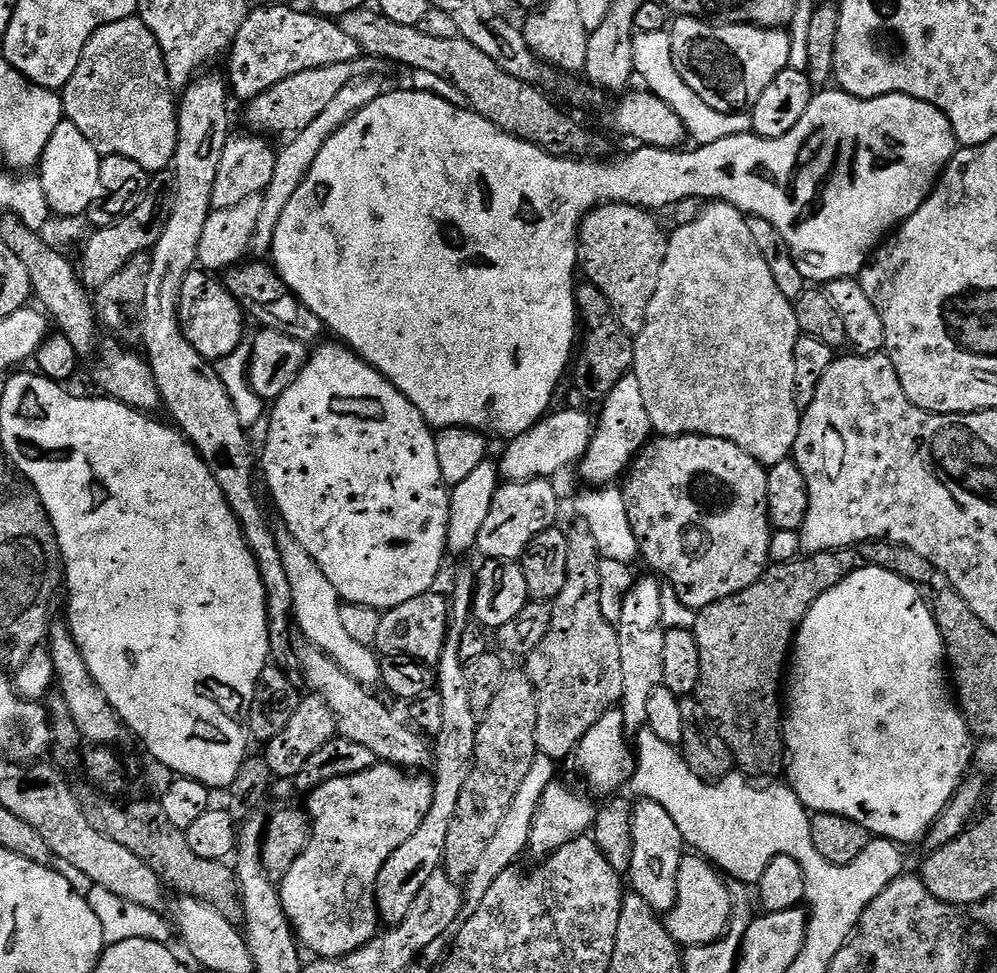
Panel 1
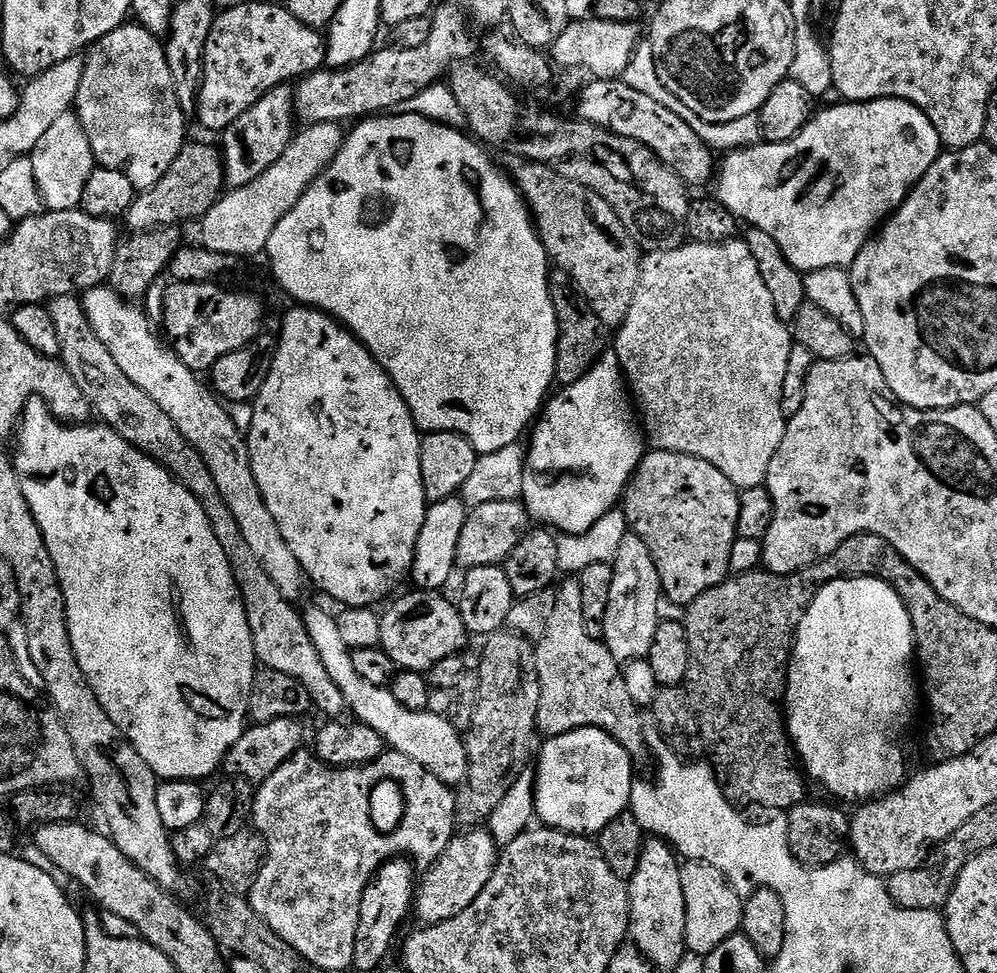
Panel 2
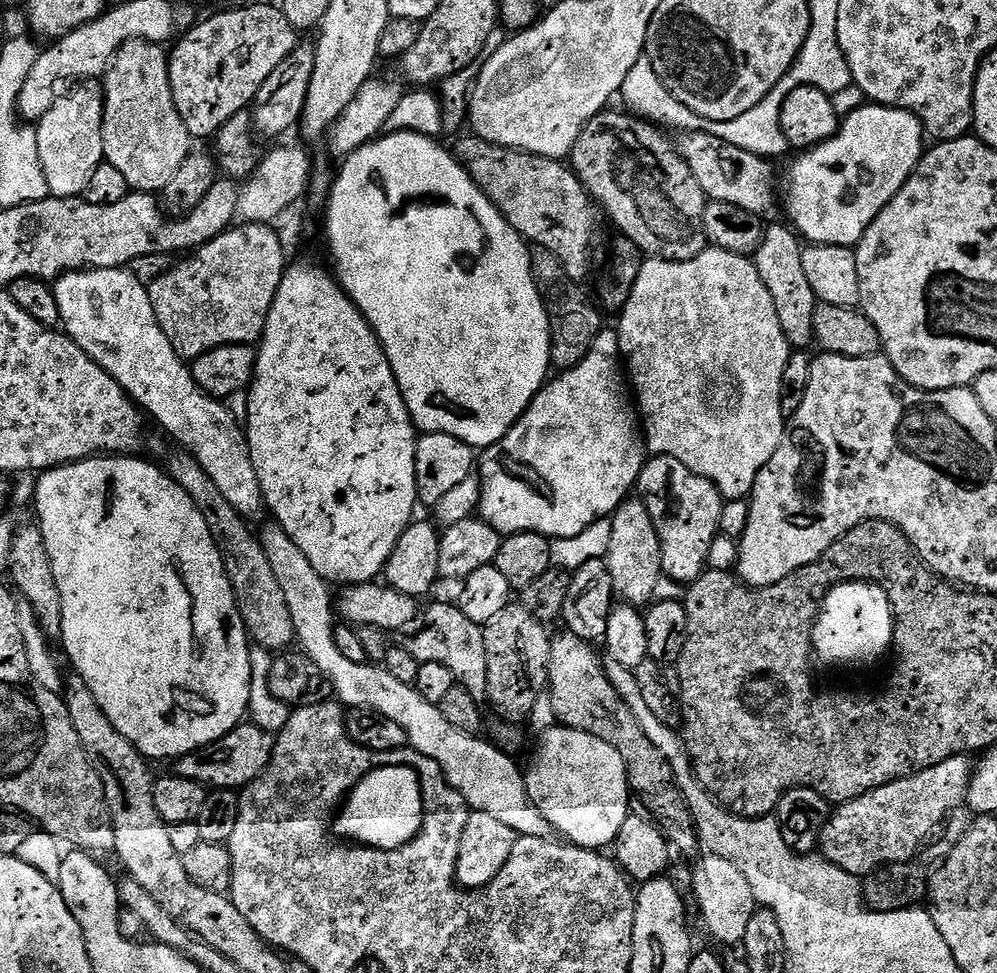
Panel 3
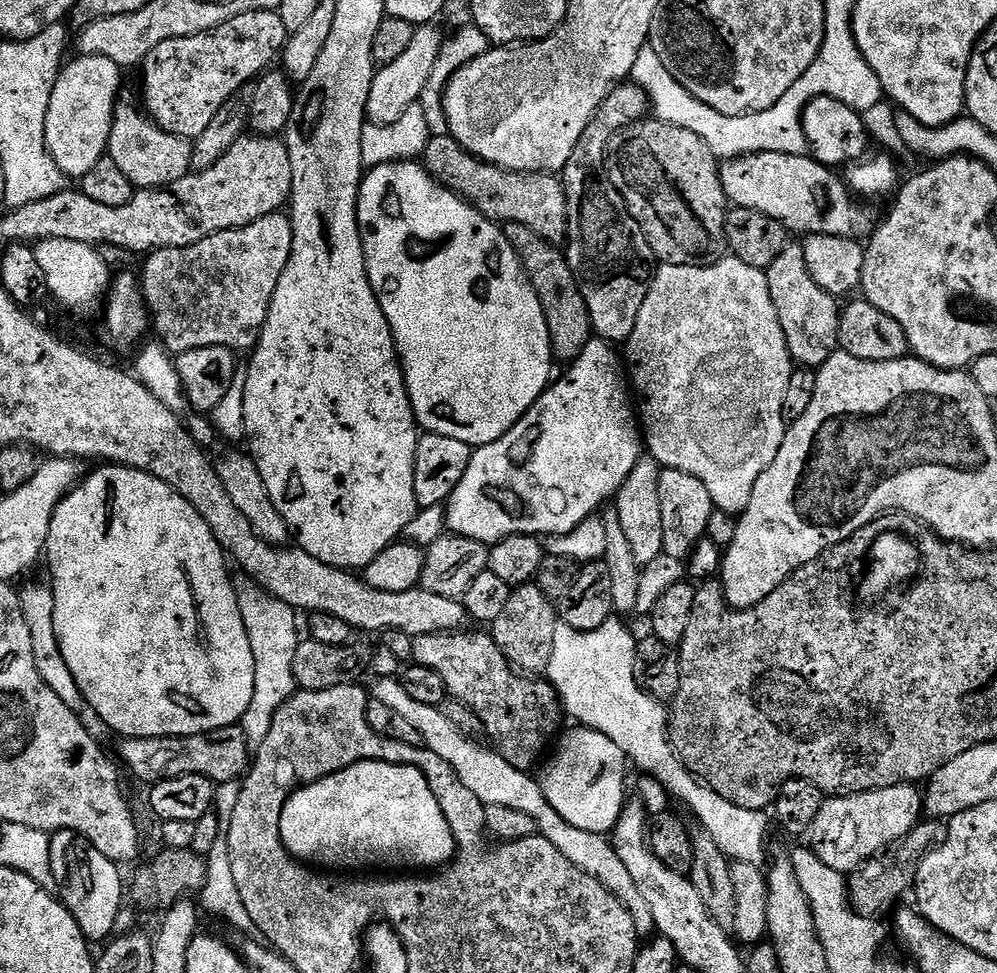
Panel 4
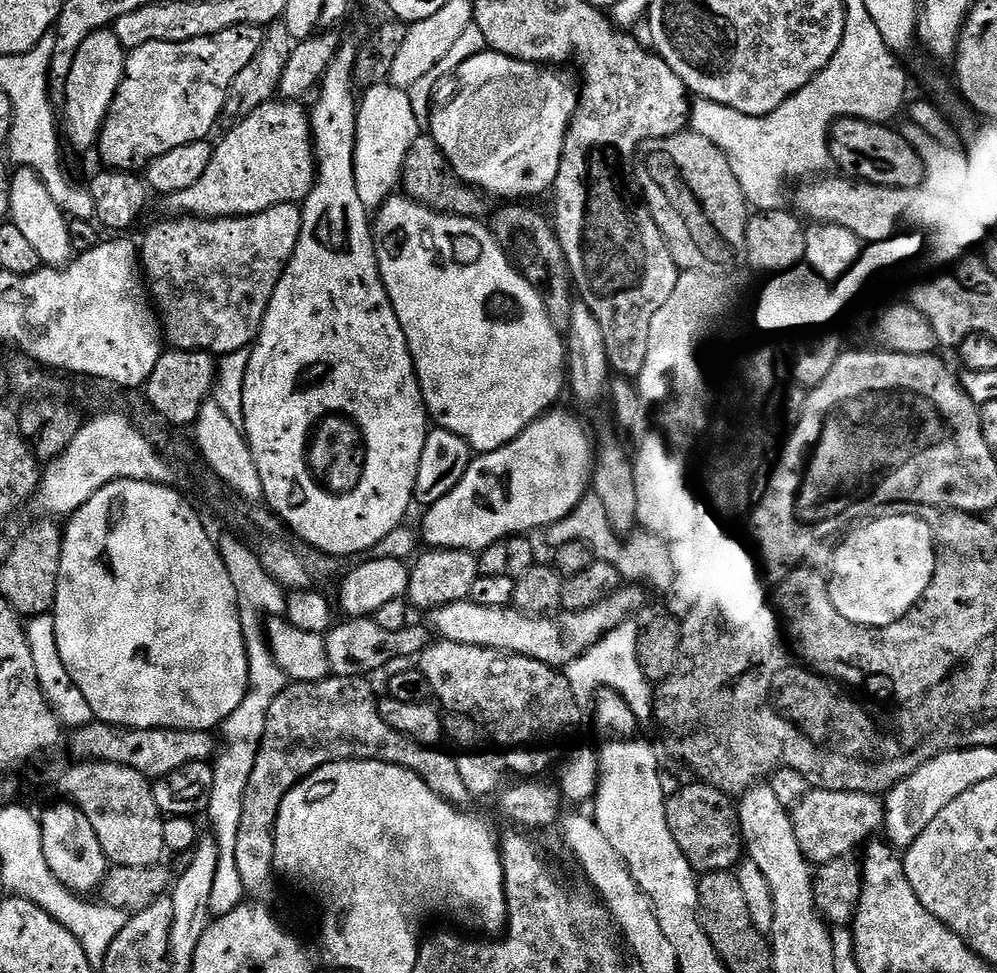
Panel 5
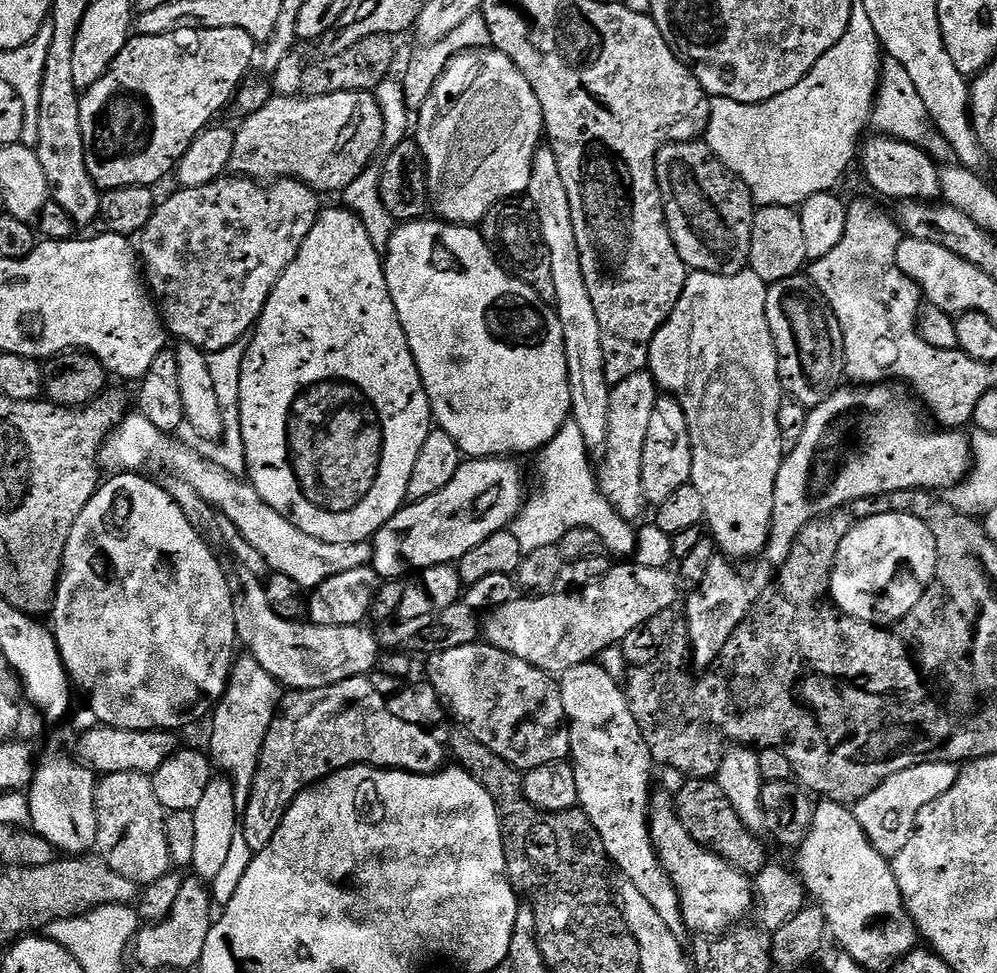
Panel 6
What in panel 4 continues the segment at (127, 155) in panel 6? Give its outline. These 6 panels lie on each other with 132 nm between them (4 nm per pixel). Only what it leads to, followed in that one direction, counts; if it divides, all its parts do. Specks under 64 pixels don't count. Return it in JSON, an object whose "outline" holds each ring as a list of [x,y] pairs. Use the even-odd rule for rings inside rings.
{"outline":[[[247,11],[214,30],[154,46],[142,65],[147,115],[170,134],[195,138],[210,126],[214,114],[239,93],[236,91],[244,83],[255,81],[273,65],[272,60],[283,51],[289,35],[279,11]]]}

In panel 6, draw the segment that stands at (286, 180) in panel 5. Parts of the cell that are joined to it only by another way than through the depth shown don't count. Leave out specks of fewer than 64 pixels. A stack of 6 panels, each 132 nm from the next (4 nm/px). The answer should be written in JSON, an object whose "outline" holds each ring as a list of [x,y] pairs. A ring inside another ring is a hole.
{"outline":[[[369,91],[326,94],[325,97],[297,97],[275,95],[266,106],[240,122],[240,128],[237,127],[233,135],[229,169],[235,175],[258,182],[293,179],[321,193],[343,193],[344,188],[354,182],[354,178],[369,171],[371,164],[368,163],[384,144],[384,119],[375,95]]]}

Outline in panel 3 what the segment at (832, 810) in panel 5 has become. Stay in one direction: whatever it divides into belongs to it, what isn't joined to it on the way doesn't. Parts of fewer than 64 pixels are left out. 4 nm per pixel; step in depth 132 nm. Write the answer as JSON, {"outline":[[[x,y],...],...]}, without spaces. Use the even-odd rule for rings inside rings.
{"outline":[[[967,755],[946,758],[946,762],[938,762],[938,766],[930,766],[926,770],[916,772],[901,780],[890,782],[881,788],[870,790],[858,798],[848,800],[839,805],[828,817],[821,830],[819,851],[823,859],[829,860],[834,866],[846,870],[851,876],[867,878],[873,872],[890,864],[903,864],[911,861],[912,856],[924,844],[924,839],[955,810],[963,805],[968,798],[968,787],[972,781],[974,764]]]}

